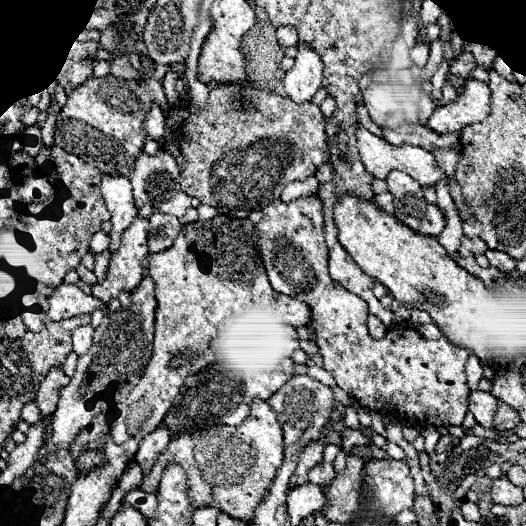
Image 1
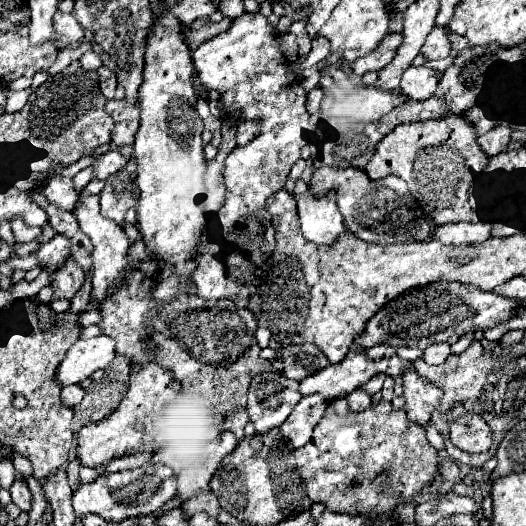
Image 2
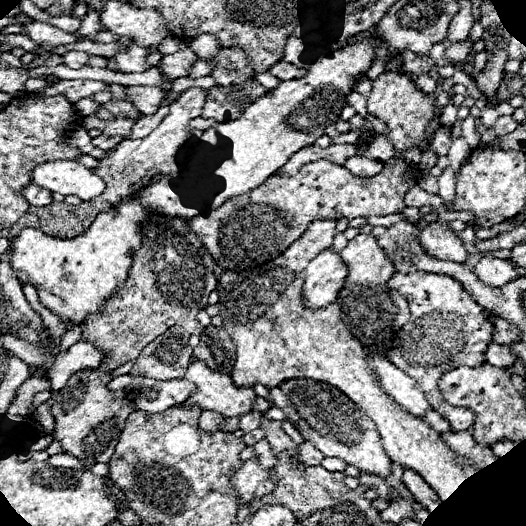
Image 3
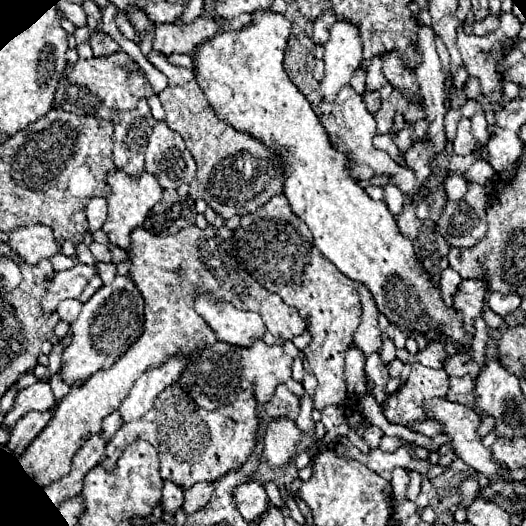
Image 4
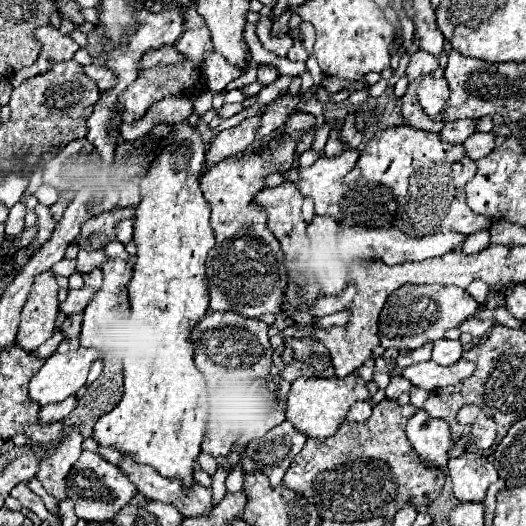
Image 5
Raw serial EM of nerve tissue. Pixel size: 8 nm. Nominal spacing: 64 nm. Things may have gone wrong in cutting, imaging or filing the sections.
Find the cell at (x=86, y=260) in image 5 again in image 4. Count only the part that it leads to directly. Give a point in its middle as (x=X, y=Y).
(x=403, y=139)

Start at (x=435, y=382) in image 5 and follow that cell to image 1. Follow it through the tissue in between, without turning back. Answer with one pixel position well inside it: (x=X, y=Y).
(x=123, y=274)

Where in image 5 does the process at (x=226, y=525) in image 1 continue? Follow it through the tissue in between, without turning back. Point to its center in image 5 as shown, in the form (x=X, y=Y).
(x=454, y=133)

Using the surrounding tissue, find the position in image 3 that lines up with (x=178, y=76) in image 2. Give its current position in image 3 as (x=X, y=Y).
(x=355, y=74)

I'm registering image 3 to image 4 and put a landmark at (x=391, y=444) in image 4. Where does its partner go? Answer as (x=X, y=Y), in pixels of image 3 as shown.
(x=441, y=138)

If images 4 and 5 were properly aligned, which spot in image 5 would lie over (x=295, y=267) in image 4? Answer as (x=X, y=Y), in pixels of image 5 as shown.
(x=241, y=239)

